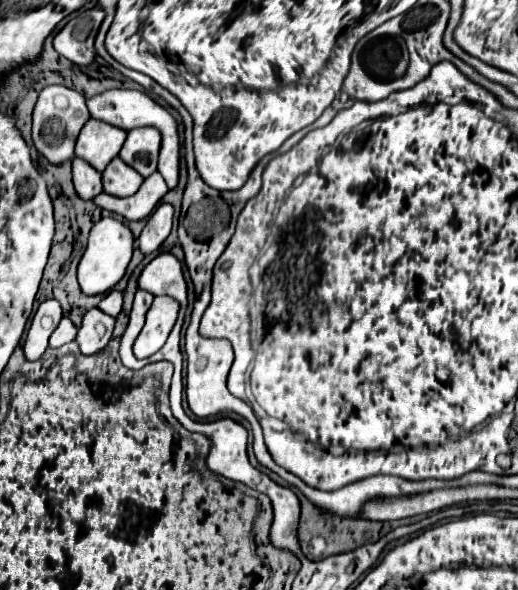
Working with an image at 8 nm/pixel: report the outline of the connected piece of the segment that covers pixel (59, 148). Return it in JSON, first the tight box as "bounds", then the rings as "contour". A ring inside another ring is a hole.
{"bounds":[32,86,90,164],"contour":[[[48,86],[40,92],[36,108],[34,108],[34,124],[32,124],[32,142],[36,150],[50,162],[50,164],[64,164],[66,160],[74,158],[76,138],[82,126],[90,120],[90,112],[86,108],[86,98],[70,90],[66,86]]]}

